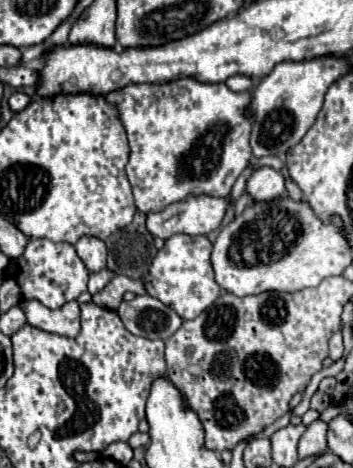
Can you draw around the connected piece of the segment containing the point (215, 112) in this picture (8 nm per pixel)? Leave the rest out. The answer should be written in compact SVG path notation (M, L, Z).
M192 78L174 80L168 84L140 84L126 86L124 90L106 96L116 104L130 142L130 162L126 174L132 184L134 202L140 212L158 212L172 202L184 200L188 194L228 196L236 178L250 164L250 130L252 118L246 116L252 90L232 92L226 84L202 84Z

